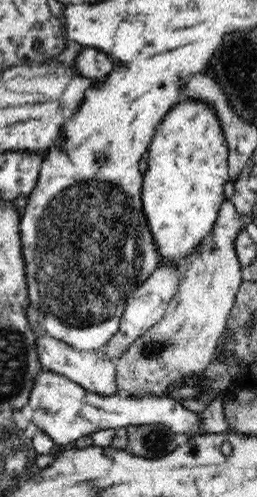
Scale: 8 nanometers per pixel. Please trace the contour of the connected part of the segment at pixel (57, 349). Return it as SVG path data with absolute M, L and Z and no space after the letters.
M32 307L27 309L27 318L37 334L38 359L40 359L43 369L54 372L61 376L66 376L69 380L82 385L88 392L95 392L102 396L116 395L116 368L115 360L108 358L101 350L76 350L62 341L46 335L38 324L37 312Z

